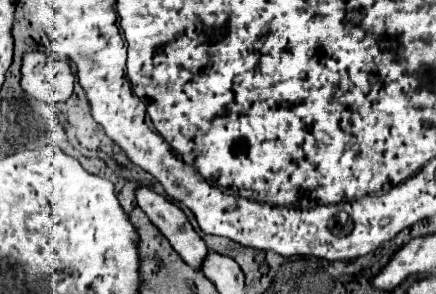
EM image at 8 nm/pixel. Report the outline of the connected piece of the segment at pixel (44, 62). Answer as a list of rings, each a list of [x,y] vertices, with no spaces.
[[[28,52],[22,62],[22,88],[36,100],[62,104],[72,96],[74,74],[68,62],[50,58],[48,52]]]

